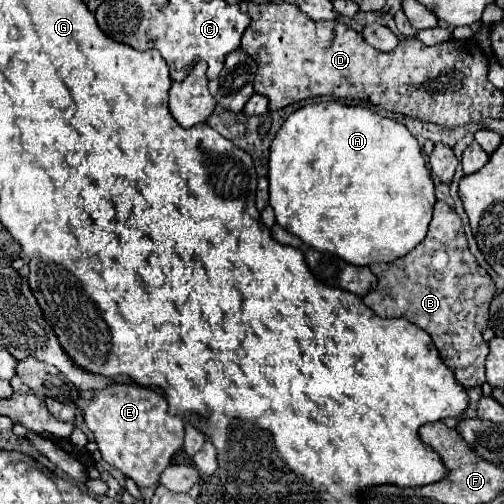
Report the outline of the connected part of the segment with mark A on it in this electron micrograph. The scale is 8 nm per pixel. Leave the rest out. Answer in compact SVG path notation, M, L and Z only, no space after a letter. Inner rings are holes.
M318 102L318 104L308 104L300 110L296 110L294 114L290 114L286 118L286 122L282 124L282 128L278 130L272 146L270 146L270 172L268 172L268 180L270 180L270 206L276 212L276 222L288 230L290 234L298 236L302 242L324 250L324 252L332 252L338 254L340 258L348 260L350 264L356 266L368 266L372 262L392 262L404 254L408 254L414 246L418 246L428 232L428 224L432 220L432 208L436 202L434 196L434 182L432 182L432 174L424 164L424 156L420 150L418 140L408 132L408 128L396 120L384 118L364 106L346 106L340 102Z

